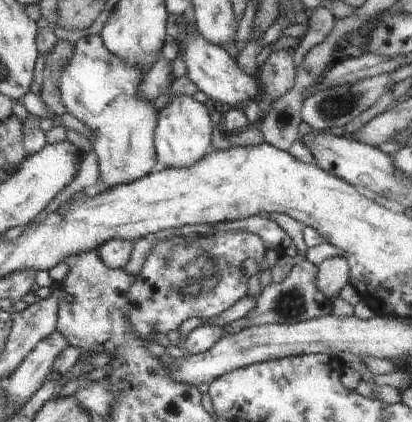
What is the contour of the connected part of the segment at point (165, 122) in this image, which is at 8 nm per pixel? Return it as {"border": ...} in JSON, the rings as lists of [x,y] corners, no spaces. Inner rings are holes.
{"border":[[[170,95],[168,104],[157,112],[154,145],[158,165],[166,169],[187,167],[213,153],[211,133],[214,125],[215,123],[211,121],[205,104],[194,100],[193,96]]]}

